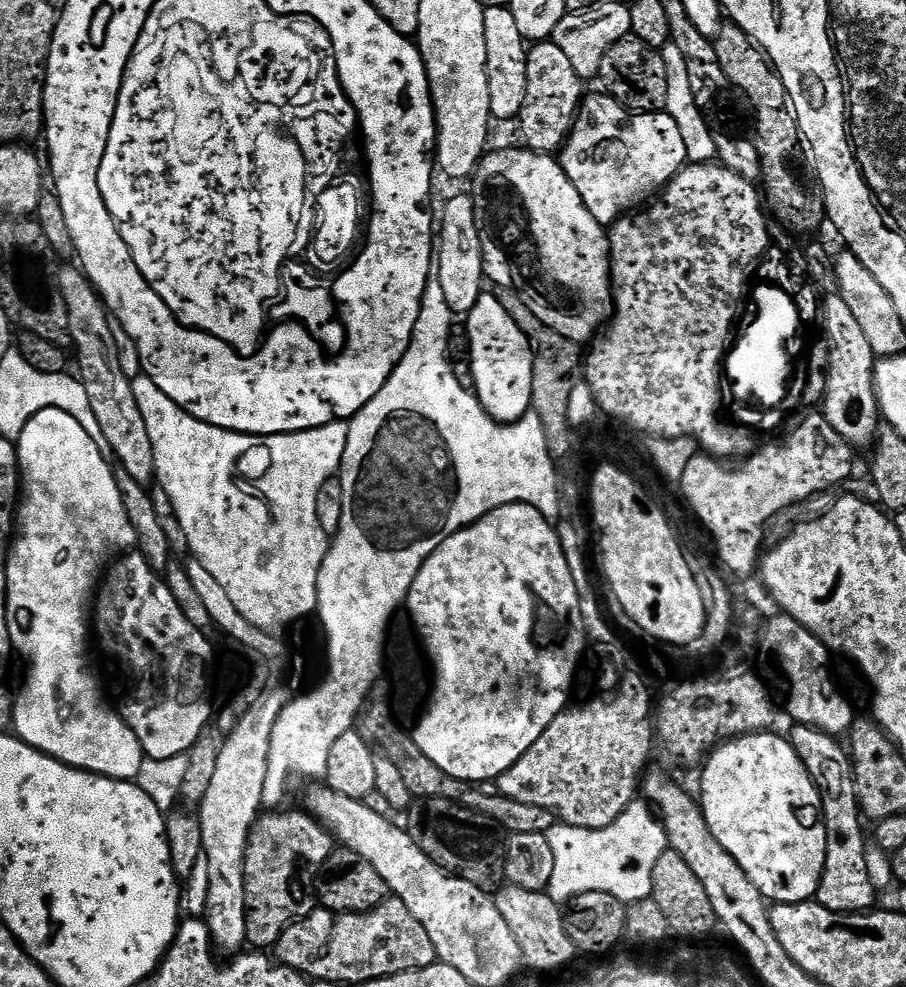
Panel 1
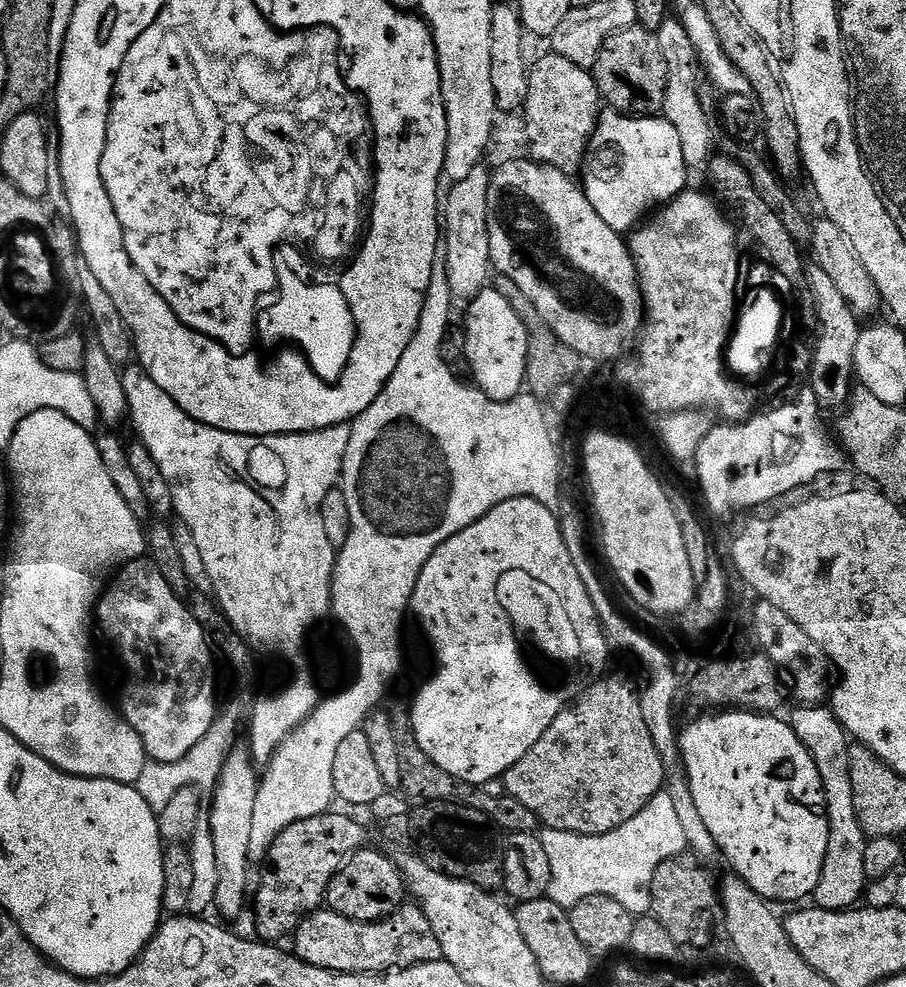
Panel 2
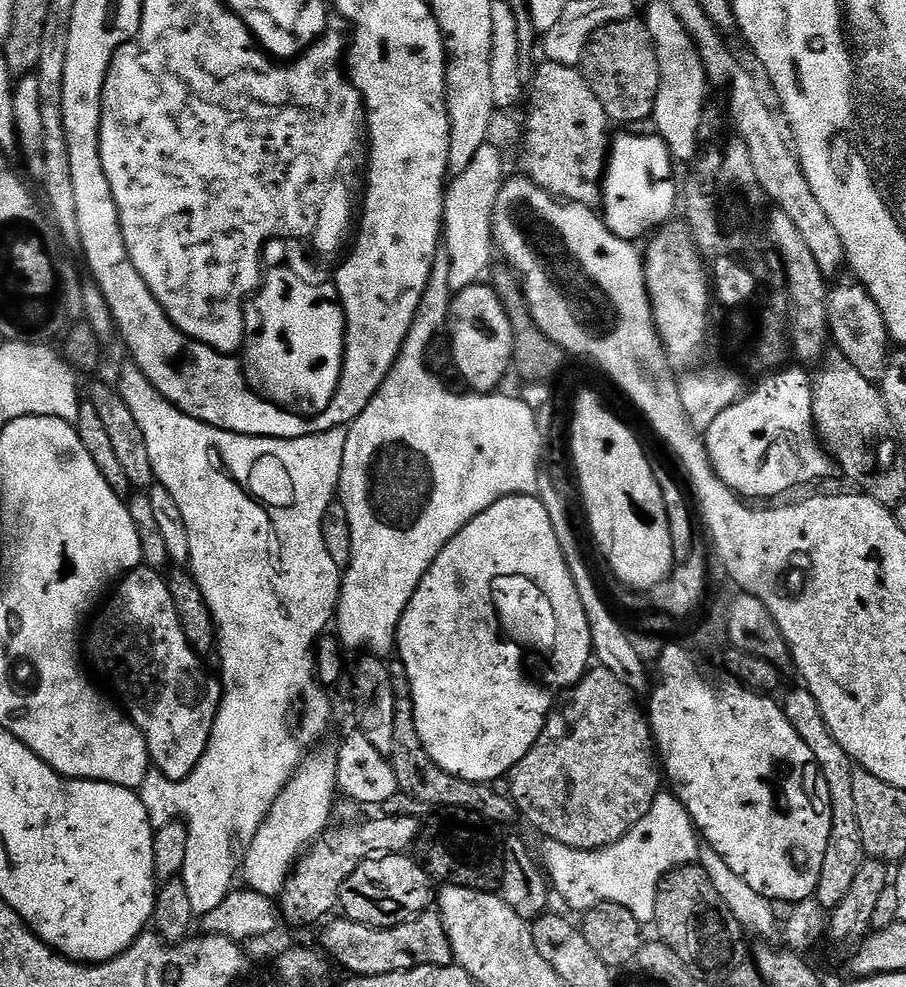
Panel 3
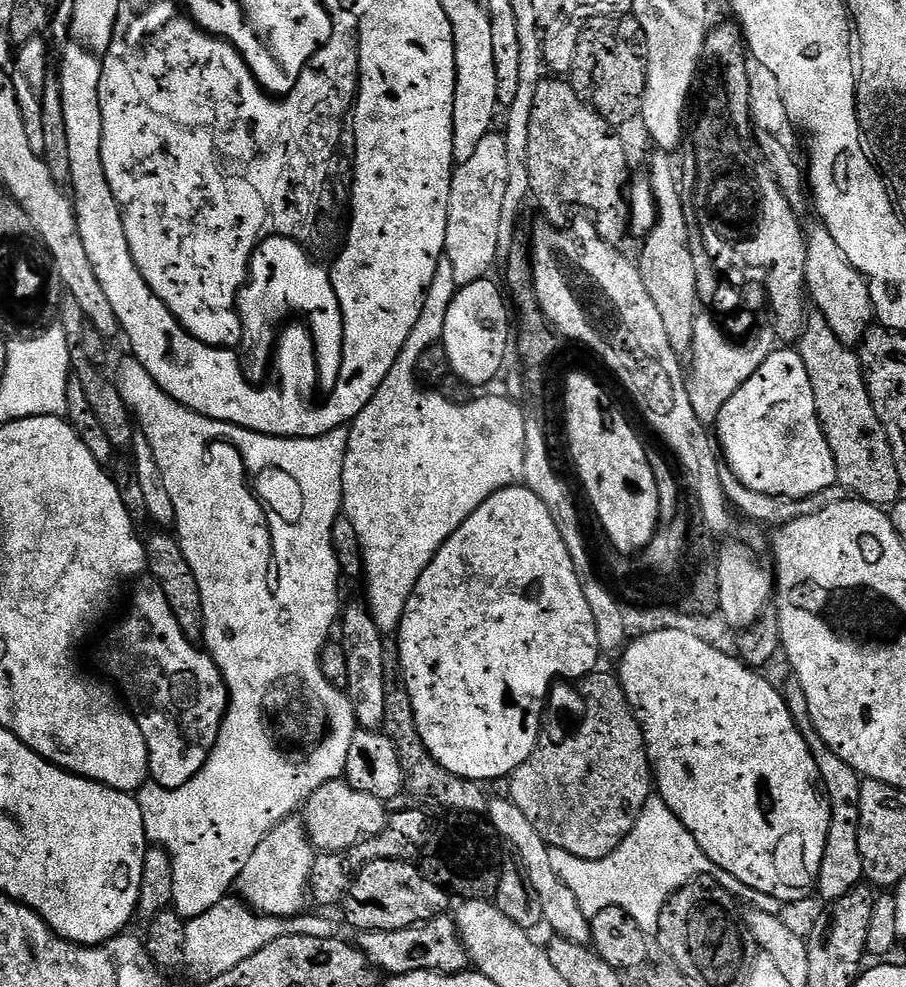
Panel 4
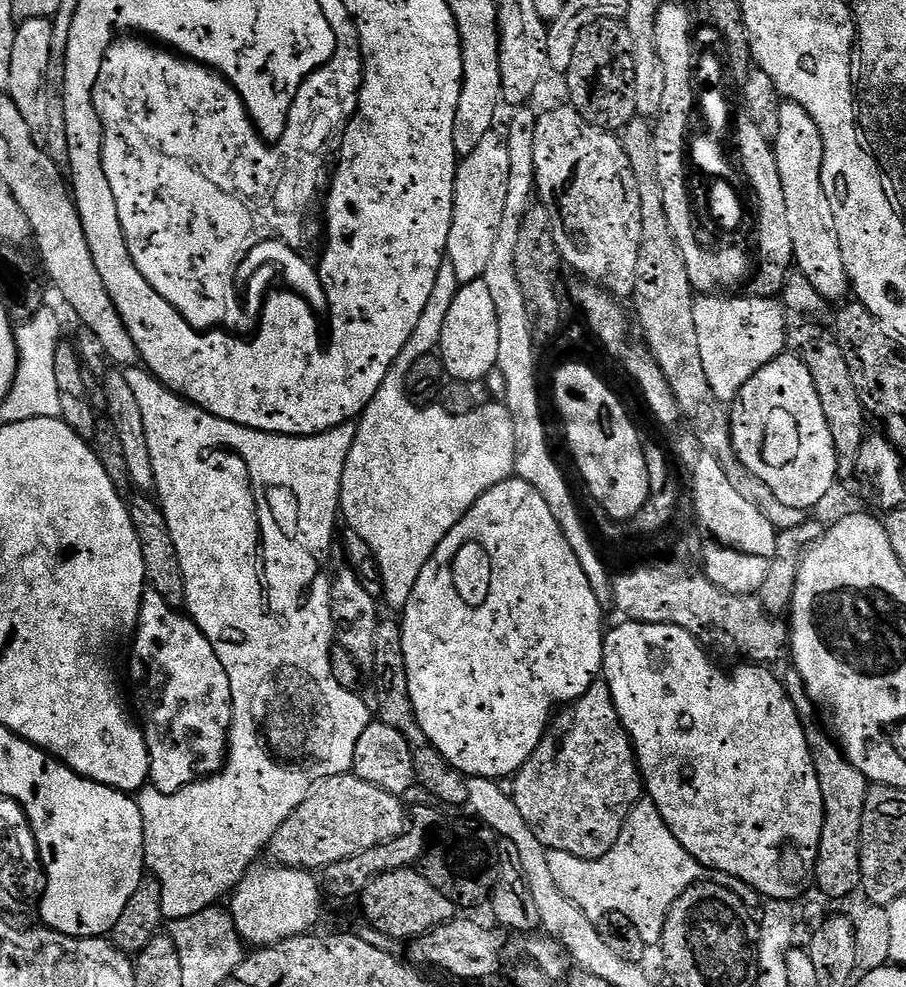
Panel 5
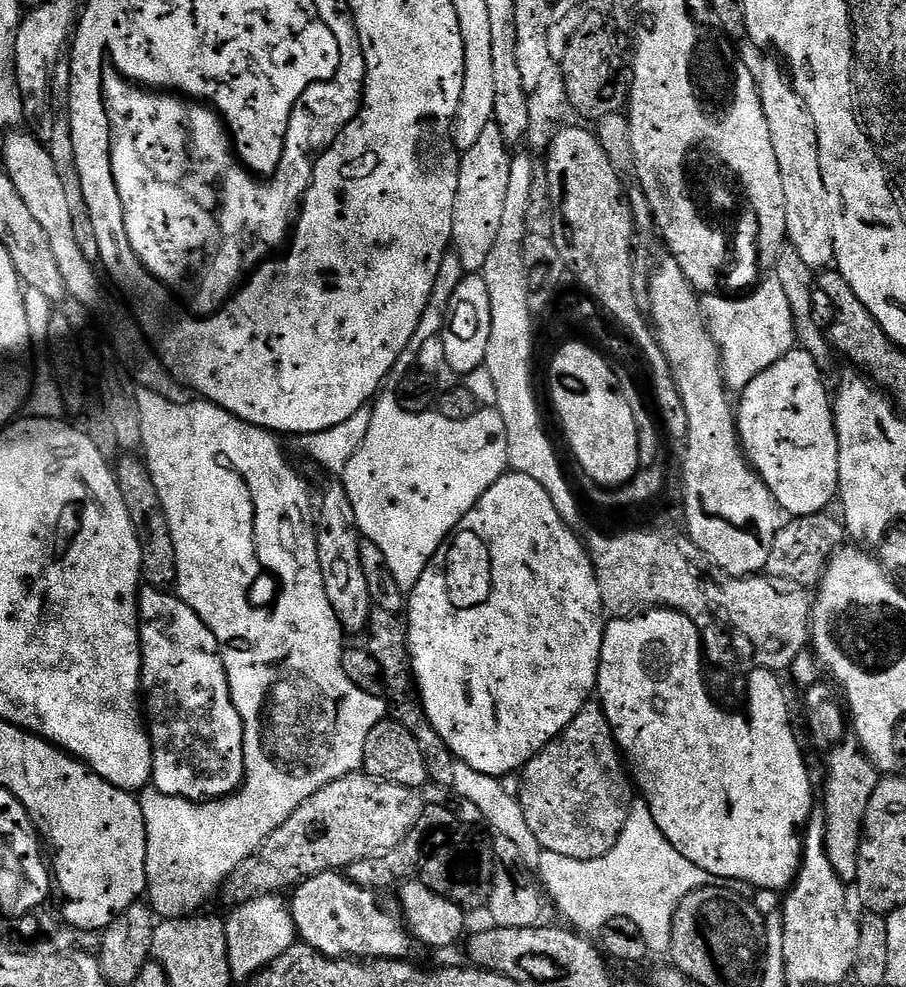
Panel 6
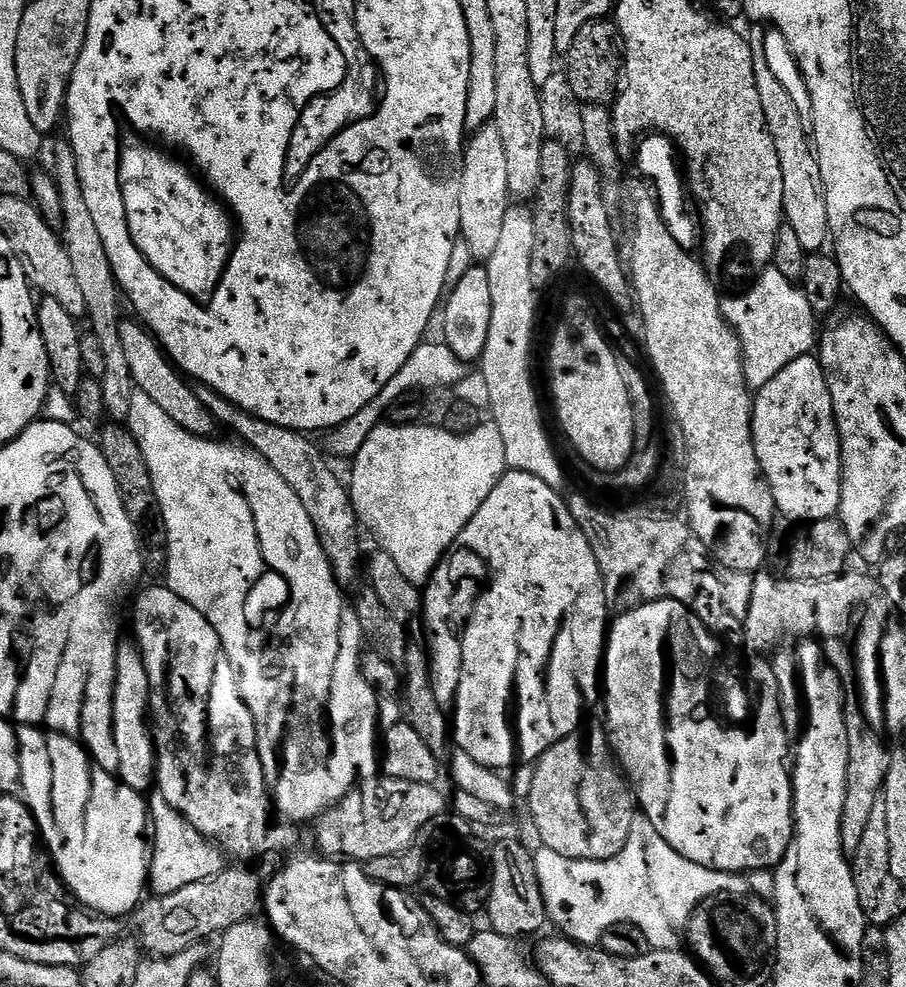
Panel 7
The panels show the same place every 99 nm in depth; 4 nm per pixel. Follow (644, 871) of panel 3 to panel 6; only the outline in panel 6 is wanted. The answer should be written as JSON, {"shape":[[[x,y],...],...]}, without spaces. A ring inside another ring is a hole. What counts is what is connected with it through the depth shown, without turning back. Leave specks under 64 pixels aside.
{"shape":[[[642,798],[633,803],[626,818],[626,826],[622,826],[622,834],[610,854],[593,860],[575,860],[562,854],[541,851],[538,880],[547,899],[548,896],[552,899],[553,906],[569,920],[567,923],[575,931],[581,934],[596,934],[606,926],[606,922],[610,922],[610,918],[630,918],[630,922],[634,922],[634,926],[642,930],[642,938],[646,938],[646,946],[652,954],[667,953],[671,949],[672,923],[682,898],[686,898],[694,890],[709,887],[710,884],[706,870],[694,866],[689,860],[682,858],[682,854],[678,854],[674,846],[670,846],[666,834],[658,830],[658,822],[654,822],[650,806]]]}

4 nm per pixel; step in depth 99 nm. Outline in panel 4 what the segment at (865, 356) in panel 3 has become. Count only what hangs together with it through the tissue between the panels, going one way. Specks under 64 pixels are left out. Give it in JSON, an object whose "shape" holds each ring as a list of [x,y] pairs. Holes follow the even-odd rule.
{"shape":[[[823,226],[807,233],[808,249],[806,250],[806,266],[808,267],[807,295],[814,303],[815,311],[820,312],[830,322],[830,330],[838,334],[843,344],[859,345],[869,328],[874,324],[872,295],[868,289],[868,281],[856,267],[842,254],[842,246],[834,242],[830,230]]]}

